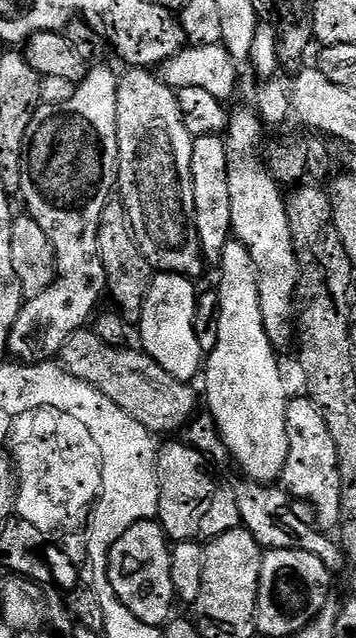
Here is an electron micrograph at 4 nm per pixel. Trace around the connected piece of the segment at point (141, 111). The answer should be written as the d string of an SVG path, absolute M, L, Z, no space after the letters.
M129 68L126 76L122 75L117 82L117 137L119 138L119 170L117 171L117 183L119 185L119 199L125 205L127 214L131 218L133 233L137 239L137 245L142 254L147 258L150 268L158 273L173 272L177 276L186 278L197 278L204 268L207 268L206 261L201 254L199 246L199 234L195 226L195 186L191 186L191 150L193 149L194 137L183 126L183 114L179 110L177 93L164 84L160 75L144 68Z

